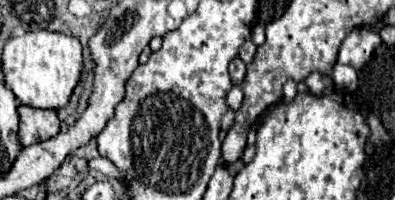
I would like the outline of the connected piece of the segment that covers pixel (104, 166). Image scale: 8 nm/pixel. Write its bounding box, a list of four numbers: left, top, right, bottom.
[88,157,128,183]

